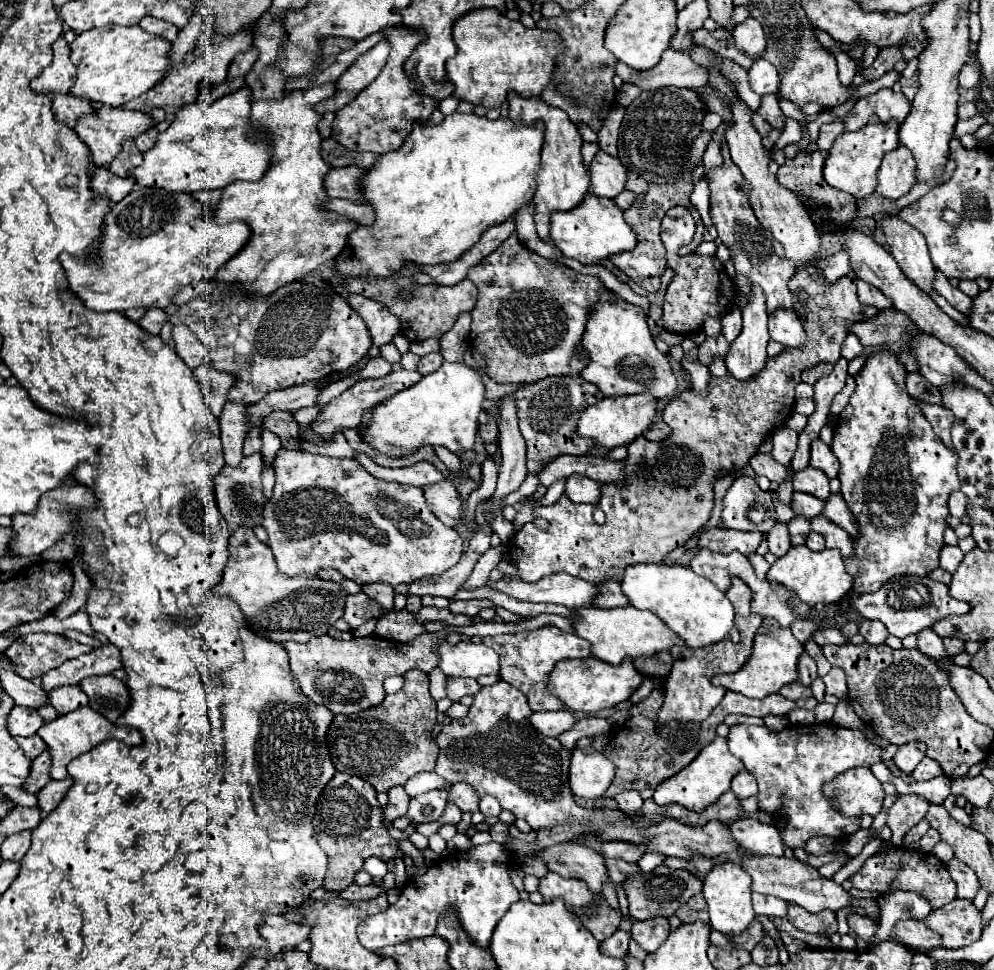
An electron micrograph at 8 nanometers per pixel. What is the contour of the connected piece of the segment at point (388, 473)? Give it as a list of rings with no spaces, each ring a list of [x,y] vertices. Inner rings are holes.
[[[362,452],[354,454],[353,458],[356,458],[372,476],[382,478],[386,482],[398,482],[398,484],[408,482],[410,486],[426,488],[430,484],[444,480],[440,470],[430,462],[418,462],[414,466],[408,466],[408,468],[384,468],[384,466],[378,466],[376,462],[372,462],[372,458],[368,454],[362,454]]]

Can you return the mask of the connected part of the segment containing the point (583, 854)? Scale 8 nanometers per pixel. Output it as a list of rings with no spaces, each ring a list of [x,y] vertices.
[[[556,844],[542,852],[536,852],[536,856],[544,858],[552,872],[558,872],[564,878],[584,880],[594,894],[600,894],[604,884],[612,884],[604,856],[588,846]]]

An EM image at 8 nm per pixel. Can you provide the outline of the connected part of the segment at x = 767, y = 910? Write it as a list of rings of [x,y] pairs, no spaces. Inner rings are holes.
[[[754,892],[752,894],[752,904],[756,914],[764,914],[770,918],[784,918],[786,916],[786,902],[776,896],[764,896]]]

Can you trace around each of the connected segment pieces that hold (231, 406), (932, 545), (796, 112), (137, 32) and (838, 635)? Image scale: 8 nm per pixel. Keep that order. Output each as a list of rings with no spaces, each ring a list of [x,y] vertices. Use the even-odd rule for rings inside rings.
[[[226,402],[220,414],[220,436],[224,448],[224,460],[230,466],[238,466],[242,460],[242,442],[248,426],[248,408],[242,402]]]
[[[880,350],[872,356],[868,356],[868,360],[864,362],[860,374],[856,376],[856,390],[848,402],[848,406],[840,412],[838,420],[836,420],[836,428],[834,428],[834,440],[832,440],[832,452],[834,456],[838,458],[840,462],[840,474],[838,474],[838,480],[842,484],[840,488],[840,494],[844,496],[850,512],[854,514],[854,518],[858,520],[860,524],[860,538],[856,538],[854,542],[854,556],[852,558],[846,558],[844,564],[846,564],[846,570],[852,574],[854,578],[854,592],[856,594],[866,594],[866,592],[876,592],[882,584],[886,584],[888,580],[892,580],[894,576],[928,576],[932,570],[936,570],[940,564],[938,564],[938,558],[940,558],[940,550],[944,546],[944,532],[948,528],[948,518],[950,518],[950,510],[948,510],[948,496],[960,488],[960,482],[958,482],[958,474],[956,474],[956,466],[958,466],[958,458],[956,458],[956,452],[942,446],[940,438],[934,434],[930,422],[926,420],[926,416],[922,414],[922,408],[920,404],[906,392],[906,368],[904,364],[898,360],[898,354],[892,354],[890,350]]]
[[[780,98],[780,110],[784,112],[784,116],[790,116],[790,118],[794,118],[794,120],[798,120],[798,122],[804,120],[804,114],[800,112],[800,108],[798,108],[794,102],[786,100],[786,98]]]
[[[112,24],[86,30],[76,36],[76,40],[70,44],[70,50],[70,60],[78,72],[70,92],[78,98],[98,100],[116,108],[156,86],[164,74],[172,70],[170,42],[164,38],[154,38],[140,26]]]
[[[826,628],[826,630],[818,630],[814,634],[814,640],[818,646],[824,644],[848,644],[848,638],[844,636],[844,632],[840,628]]]

